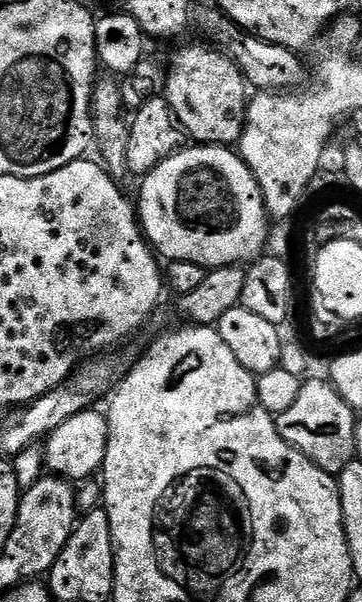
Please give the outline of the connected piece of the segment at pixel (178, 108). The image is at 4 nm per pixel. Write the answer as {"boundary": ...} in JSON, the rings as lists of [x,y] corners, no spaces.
{"boundary":[[[201,44],[205,46],[185,46],[182,50],[177,50],[173,54],[173,63],[169,66],[169,75],[163,78],[163,97],[167,100],[167,104],[171,108],[171,112],[177,117],[177,123],[181,125],[181,129],[194,143],[204,144],[206,146],[227,146],[232,147],[234,144],[240,143],[241,133],[245,131],[245,111],[247,109],[247,83],[244,74],[238,68],[236,62],[229,57],[228,54],[220,49],[214,48],[209,44]]]}

